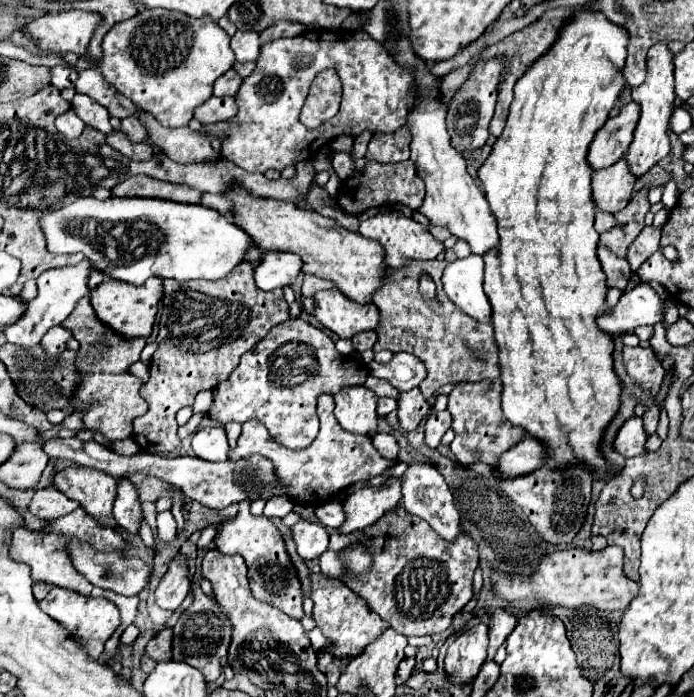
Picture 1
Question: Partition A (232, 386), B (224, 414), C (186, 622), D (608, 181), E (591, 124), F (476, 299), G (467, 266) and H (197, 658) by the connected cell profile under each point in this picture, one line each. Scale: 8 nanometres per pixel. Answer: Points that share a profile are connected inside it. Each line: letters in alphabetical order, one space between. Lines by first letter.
A B
C H
D
E
F G

